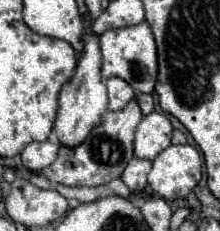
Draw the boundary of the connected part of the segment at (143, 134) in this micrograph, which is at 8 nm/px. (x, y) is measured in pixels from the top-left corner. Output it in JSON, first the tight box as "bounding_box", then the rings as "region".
{"bounding_box":[134,112,174,160],"region":[[[152,112],[152,114],[144,116],[136,128],[134,156],[154,160],[156,154],[160,154],[162,150],[166,150],[170,146],[172,132],[174,132],[174,128],[164,114]]]}

